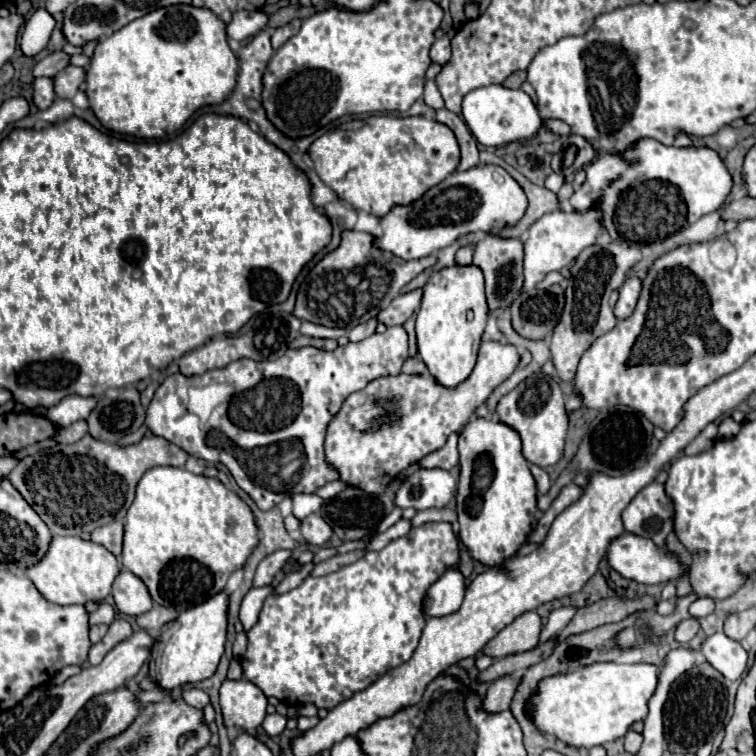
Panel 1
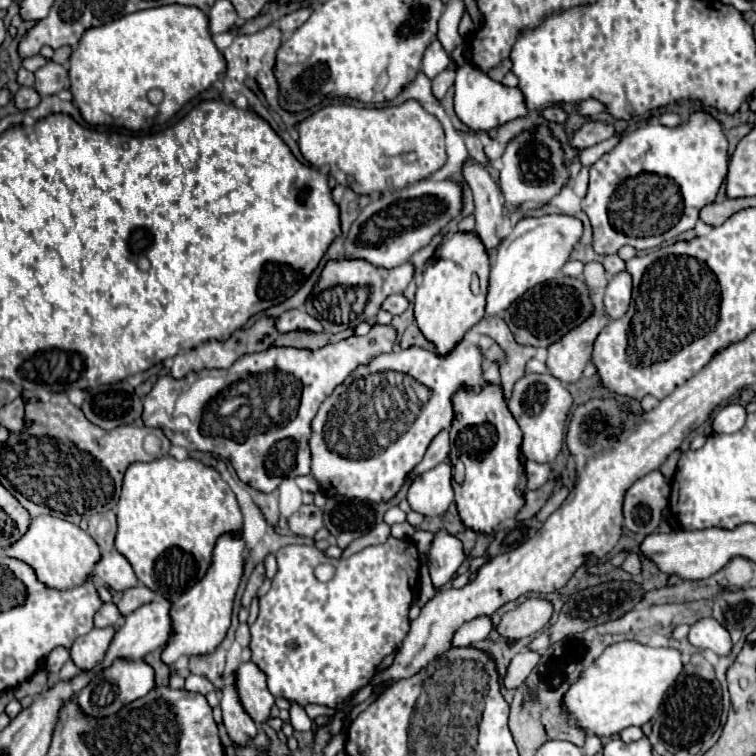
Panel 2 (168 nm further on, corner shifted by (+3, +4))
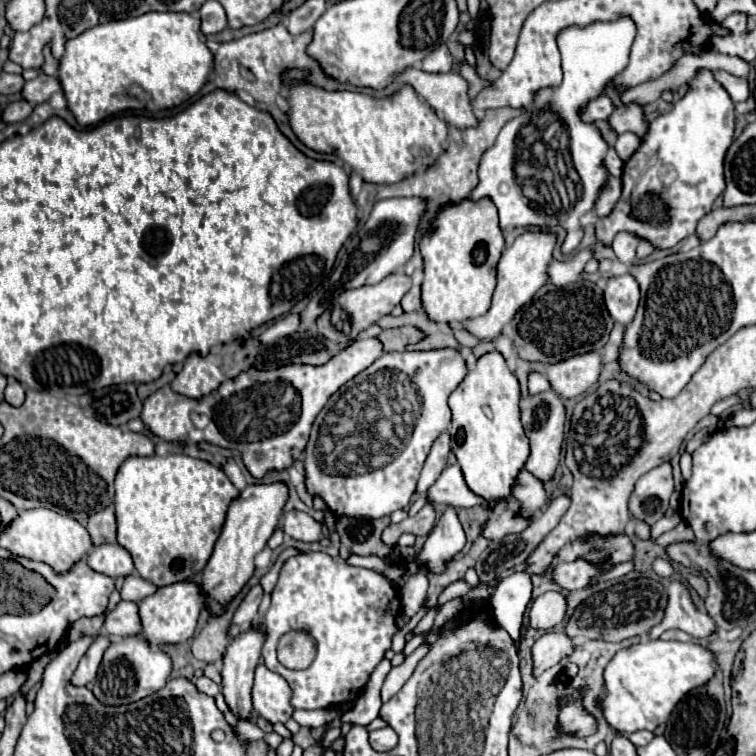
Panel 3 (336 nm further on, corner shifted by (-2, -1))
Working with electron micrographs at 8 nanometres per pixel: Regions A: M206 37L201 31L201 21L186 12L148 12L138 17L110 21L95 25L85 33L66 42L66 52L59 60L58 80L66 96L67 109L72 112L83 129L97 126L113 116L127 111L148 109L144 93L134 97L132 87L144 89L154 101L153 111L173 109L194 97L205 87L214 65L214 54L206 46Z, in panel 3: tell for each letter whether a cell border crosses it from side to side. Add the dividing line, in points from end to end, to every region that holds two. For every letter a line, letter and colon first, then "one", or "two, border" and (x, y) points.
A: one

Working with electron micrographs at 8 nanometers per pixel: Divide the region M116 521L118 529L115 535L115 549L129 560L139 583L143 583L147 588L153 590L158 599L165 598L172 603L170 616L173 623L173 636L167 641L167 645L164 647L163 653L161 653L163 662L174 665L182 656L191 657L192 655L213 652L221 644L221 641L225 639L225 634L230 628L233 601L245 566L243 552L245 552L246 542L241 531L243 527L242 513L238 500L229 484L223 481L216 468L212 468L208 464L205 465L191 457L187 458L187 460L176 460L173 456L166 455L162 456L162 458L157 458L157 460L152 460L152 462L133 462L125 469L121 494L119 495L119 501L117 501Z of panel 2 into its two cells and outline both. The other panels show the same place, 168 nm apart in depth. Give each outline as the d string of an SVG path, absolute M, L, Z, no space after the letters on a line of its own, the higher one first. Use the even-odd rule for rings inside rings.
M170 455L152 462L129 464L125 469L121 494L117 501L116 521L118 529L115 549L129 560L139 583L153 590L158 599L165 598L171 603L205 576L218 536L230 530L241 530L243 527L238 500L216 468L195 458L176 460Z
M241 530L221 533L213 547L209 569L206 569L205 576L172 602L170 616L173 623L173 636L167 641L161 653L161 659L165 664L174 665L182 656L191 657L213 652L225 639L231 624L235 593L244 573L245 543Z

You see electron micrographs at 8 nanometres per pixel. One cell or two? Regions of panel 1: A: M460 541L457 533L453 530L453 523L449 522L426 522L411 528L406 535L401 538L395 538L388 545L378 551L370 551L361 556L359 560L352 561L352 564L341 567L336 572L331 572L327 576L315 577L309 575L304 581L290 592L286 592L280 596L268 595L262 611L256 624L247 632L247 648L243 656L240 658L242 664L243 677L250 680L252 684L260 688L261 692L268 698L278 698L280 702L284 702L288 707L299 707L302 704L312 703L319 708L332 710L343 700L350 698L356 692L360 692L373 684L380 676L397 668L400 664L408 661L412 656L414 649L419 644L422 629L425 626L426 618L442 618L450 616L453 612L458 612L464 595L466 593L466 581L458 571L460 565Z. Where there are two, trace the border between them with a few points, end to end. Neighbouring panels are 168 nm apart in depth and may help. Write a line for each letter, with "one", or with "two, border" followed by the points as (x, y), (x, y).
A: two, border (456, 569), (446, 571), (427, 590), (421, 604), (422, 613), (426, 617)

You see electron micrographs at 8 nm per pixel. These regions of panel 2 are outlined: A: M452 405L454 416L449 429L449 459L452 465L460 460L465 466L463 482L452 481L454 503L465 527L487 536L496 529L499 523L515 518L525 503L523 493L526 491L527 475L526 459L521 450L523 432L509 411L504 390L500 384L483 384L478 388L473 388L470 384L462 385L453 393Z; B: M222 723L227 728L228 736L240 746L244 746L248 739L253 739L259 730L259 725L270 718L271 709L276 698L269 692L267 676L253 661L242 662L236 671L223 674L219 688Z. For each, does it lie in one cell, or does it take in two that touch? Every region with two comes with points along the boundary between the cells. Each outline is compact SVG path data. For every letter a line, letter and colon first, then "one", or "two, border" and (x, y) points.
A: one
B: two, border (236, 671), (236, 690), (240, 703), (258, 726)

